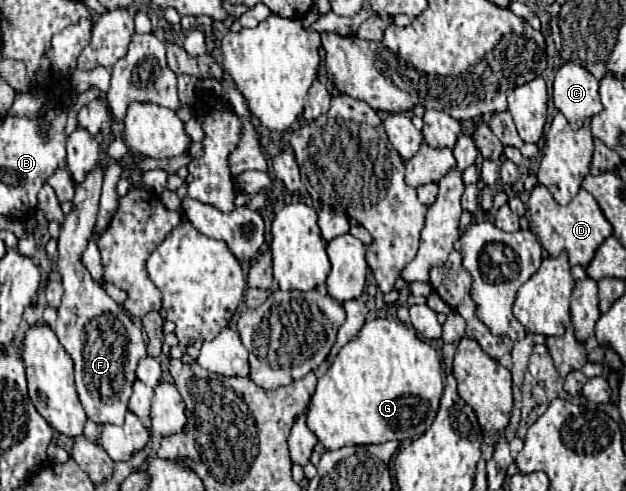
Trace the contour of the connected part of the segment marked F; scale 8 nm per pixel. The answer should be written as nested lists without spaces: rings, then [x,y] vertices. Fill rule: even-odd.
[[[99,164],[95,168],[95,172],[91,172],[87,176],[87,180],[77,186],[75,198],[73,198],[73,212],[69,216],[65,216],[65,224],[61,226],[59,246],[57,246],[57,266],[59,266],[59,274],[61,274],[61,282],[63,282],[63,302],[57,310],[57,326],[55,326],[55,334],[61,342],[61,346],[65,348],[65,352],[73,360],[75,386],[77,386],[79,400],[85,408],[85,414],[87,414],[89,420],[93,420],[99,426],[103,426],[103,424],[123,424],[123,418],[129,412],[127,404],[129,404],[129,398],[131,398],[131,386],[137,380],[137,376],[135,376],[137,364],[147,356],[147,350],[145,350],[147,344],[143,340],[141,330],[131,322],[129,314],[123,308],[119,308],[117,302],[99,284],[95,284],[89,270],[81,262],[83,250],[87,248],[89,236],[93,234],[93,228],[95,228],[101,182],[103,182],[103,166]]]

